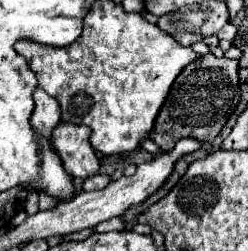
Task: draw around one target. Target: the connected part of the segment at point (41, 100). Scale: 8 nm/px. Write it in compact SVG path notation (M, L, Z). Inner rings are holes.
M42 88L34 90L34 112L30 116L32 126L36 128L36 132L44 138L50 140L52 136L52 128L56 124L60 124L60 106L56 102L56 98L52 98L50 94L46 94Z

